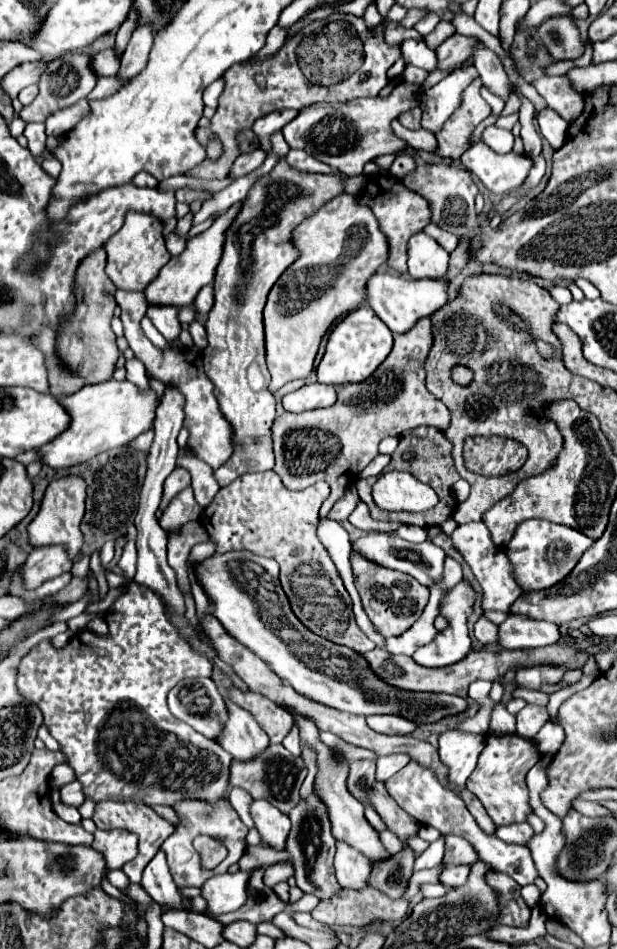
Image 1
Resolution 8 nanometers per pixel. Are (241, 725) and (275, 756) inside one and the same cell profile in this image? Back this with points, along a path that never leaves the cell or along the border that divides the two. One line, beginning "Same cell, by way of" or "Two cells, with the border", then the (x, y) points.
Two cells, with the border (233, 760), (243, 762), (257, 760), (257, 758), (260, 758), (265, 754), (265, 752), (270, 748), (271, 744)

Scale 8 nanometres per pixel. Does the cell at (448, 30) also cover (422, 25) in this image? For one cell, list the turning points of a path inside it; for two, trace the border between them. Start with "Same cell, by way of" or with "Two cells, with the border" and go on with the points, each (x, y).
Two cells, with the border (424, 37), (432, 33), (432, 31), (436, 29), (436, 25), (438, 25), (438, 23), (440, 23), (440, 21), (442, 20)

